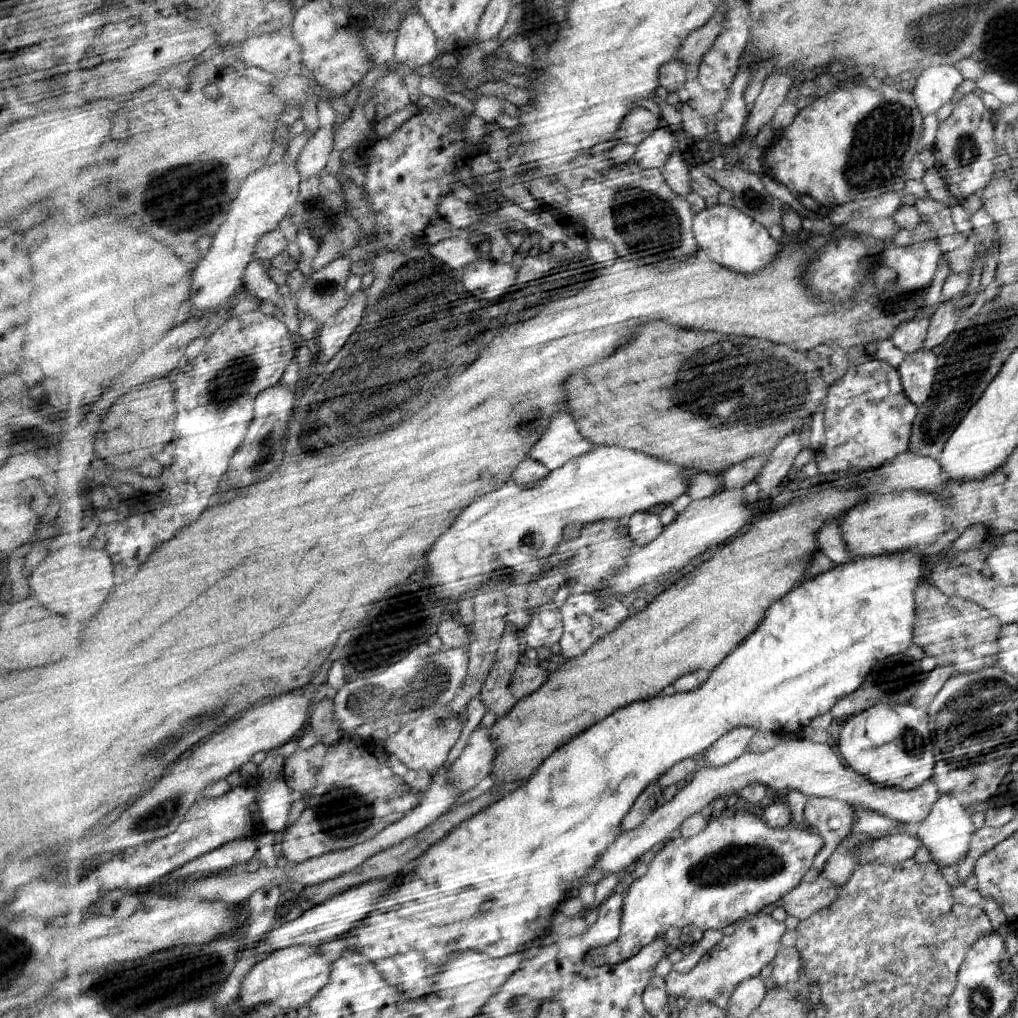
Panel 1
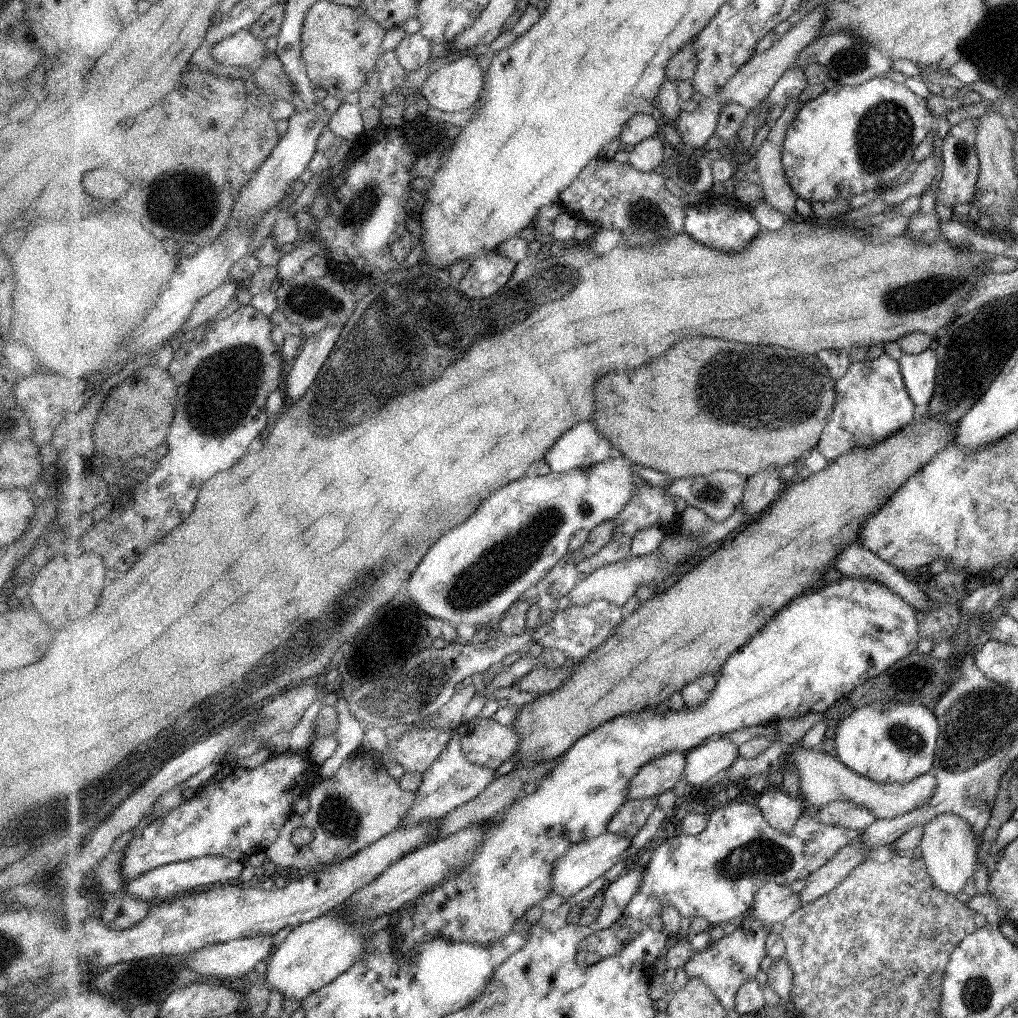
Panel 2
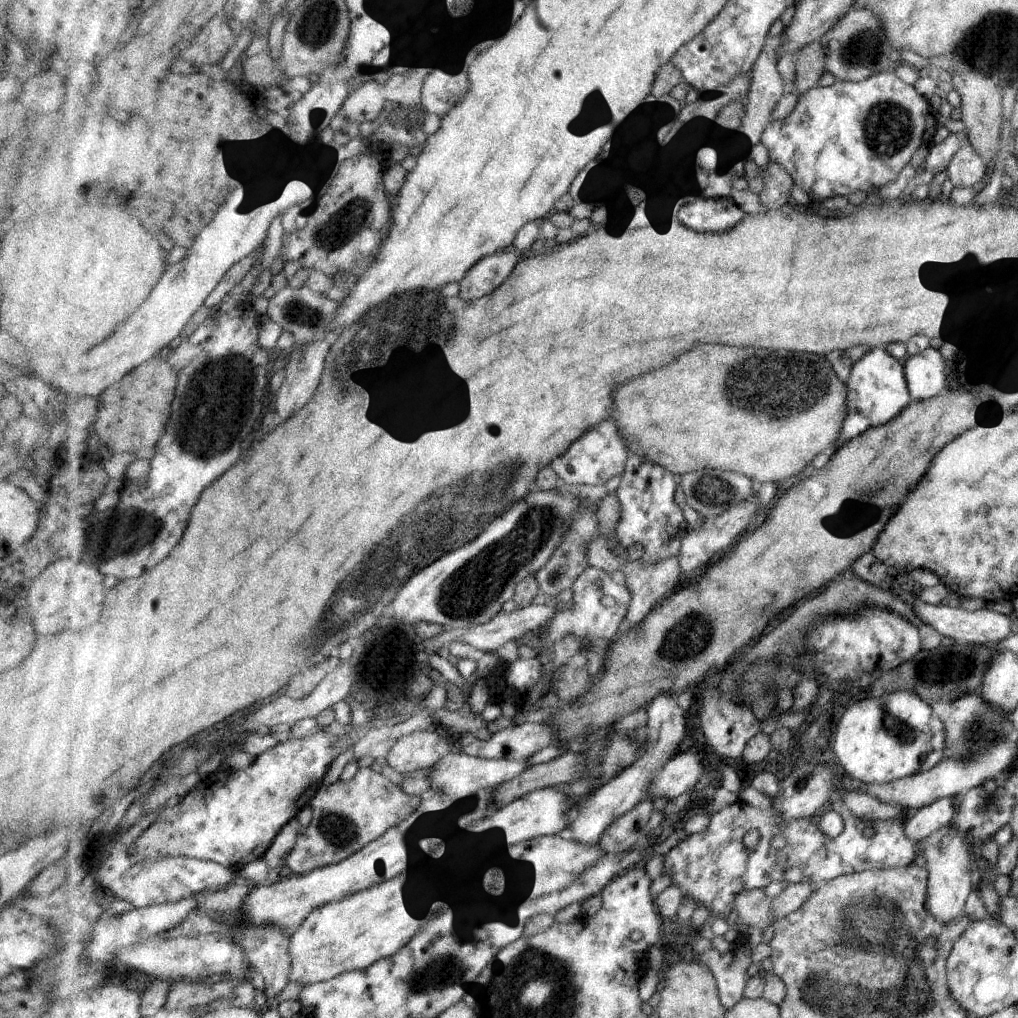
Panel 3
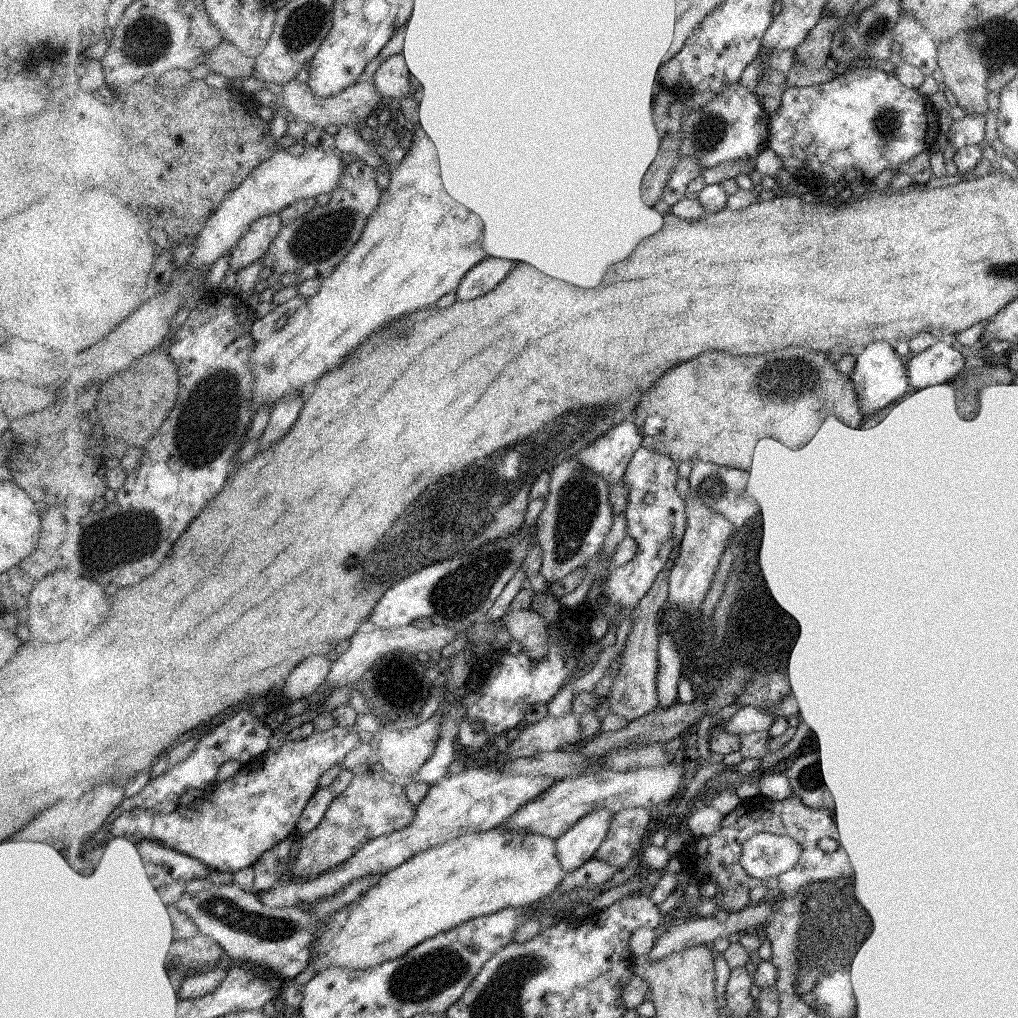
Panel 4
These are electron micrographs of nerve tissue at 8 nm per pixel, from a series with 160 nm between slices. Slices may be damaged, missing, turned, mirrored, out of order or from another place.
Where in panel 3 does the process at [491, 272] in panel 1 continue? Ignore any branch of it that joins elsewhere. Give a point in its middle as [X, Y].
[488, 277]

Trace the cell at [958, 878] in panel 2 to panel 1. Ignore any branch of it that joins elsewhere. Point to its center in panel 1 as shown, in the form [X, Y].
[946, 833]

